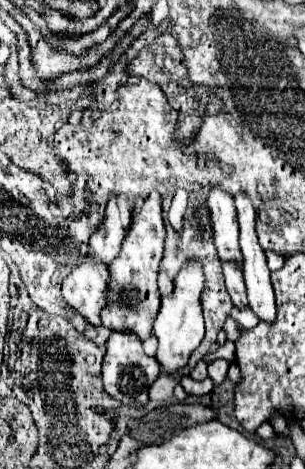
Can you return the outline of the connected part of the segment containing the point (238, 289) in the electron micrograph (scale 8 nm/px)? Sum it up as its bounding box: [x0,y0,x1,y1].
[222,261,246,307]

